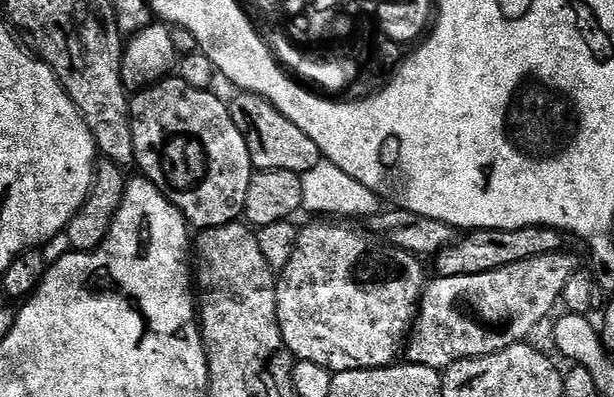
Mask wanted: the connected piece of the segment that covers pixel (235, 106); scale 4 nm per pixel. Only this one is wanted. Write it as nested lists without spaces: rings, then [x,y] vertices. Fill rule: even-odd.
[[[241,91],[229,104],[229,112],[231,121],[235,121],[239,133],[243,133],[247,141],[247,153],[251,153],[251,161],[256,170],[287,169],[302,176],[322,162],[319,145],[315,145],[315,141],[311,141],[311,137],[307,137],[299,125],[287,121],[287,117],[283,117],[283,113],[279,113],[279,109],[272,107],[263,96]]]

